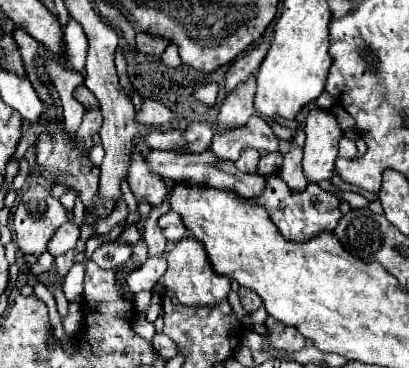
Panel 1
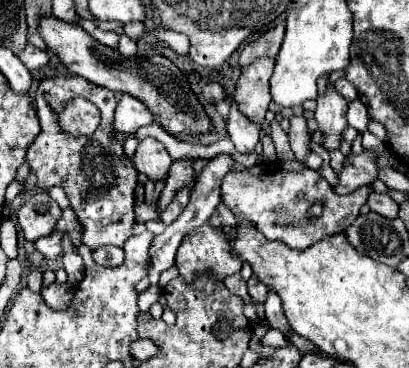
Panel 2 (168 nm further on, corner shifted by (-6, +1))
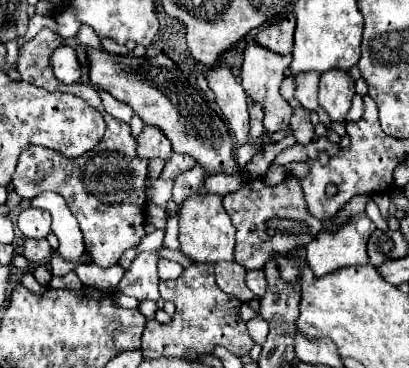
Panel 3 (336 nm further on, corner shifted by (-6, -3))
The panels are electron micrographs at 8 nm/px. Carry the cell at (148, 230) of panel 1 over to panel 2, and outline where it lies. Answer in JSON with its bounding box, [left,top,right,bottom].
[160,159,194,213]

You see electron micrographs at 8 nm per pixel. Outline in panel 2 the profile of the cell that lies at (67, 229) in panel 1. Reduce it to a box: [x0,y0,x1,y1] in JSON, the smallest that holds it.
[34,233,66,259]

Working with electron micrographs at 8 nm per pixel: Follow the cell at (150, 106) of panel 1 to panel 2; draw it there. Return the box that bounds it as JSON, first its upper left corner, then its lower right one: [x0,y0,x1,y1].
[114,93,154,133]

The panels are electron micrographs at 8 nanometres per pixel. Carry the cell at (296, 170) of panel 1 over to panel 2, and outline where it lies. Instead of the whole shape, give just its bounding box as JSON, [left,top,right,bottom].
[290,117,310,161]

